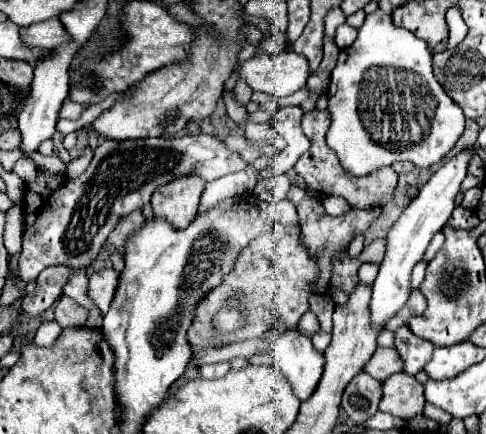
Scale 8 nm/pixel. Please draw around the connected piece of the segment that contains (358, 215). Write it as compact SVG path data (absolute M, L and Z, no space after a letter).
M291 183L291 189L287 193L287 199L291 203L295 203L297 213L299 213L299 219L301 219L301 243L305 243L309 255L313 255L313 261L319 267L319 275L311 283L311 287L313 287L315 293L325 293L327 283L329 283L329 275L333 271L333 259L337 259L337 255L341 255L341 251L345 251L349 247L351 237L355 233L365 233L367 231L369 223L377 219L379 209L367 209L367 211L351 209L349 213L345 213L341 217L331 217L325 211L321 211L321 203L317 203L315 199L305 197L305 193L301 193L301 189L297 187L297 183Z

